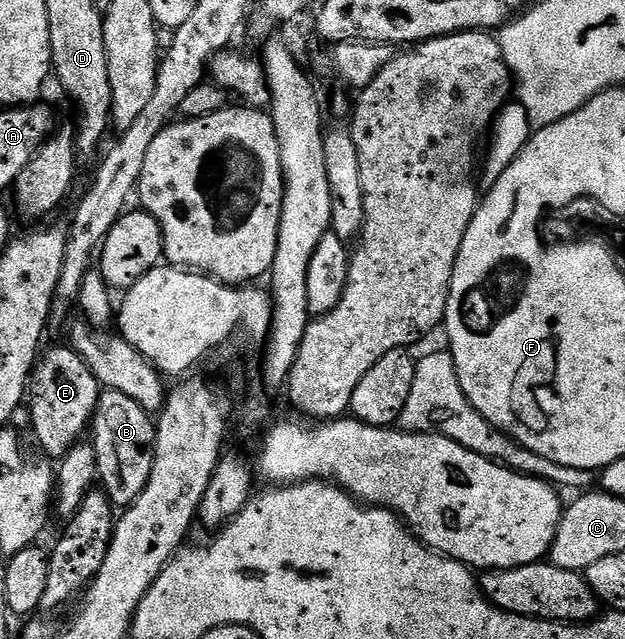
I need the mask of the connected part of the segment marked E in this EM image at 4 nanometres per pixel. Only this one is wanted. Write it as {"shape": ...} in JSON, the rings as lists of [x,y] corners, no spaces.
{"shape":[[[70,346],[55,347],[40,354],[29,380],[29,403],[31,399],[31,427],[35,430],[35,439],[48,460],[63,460],[88,434],[100,394],[97,377]]]}

